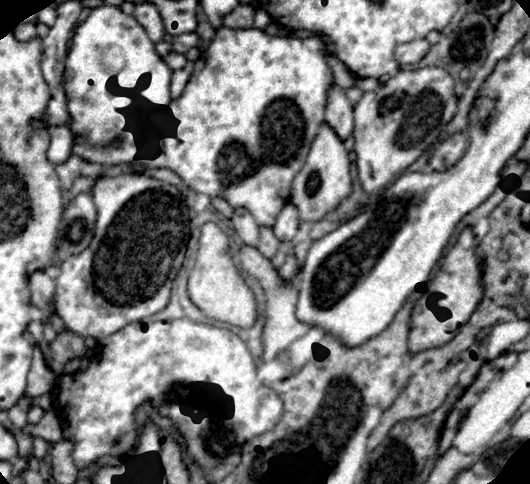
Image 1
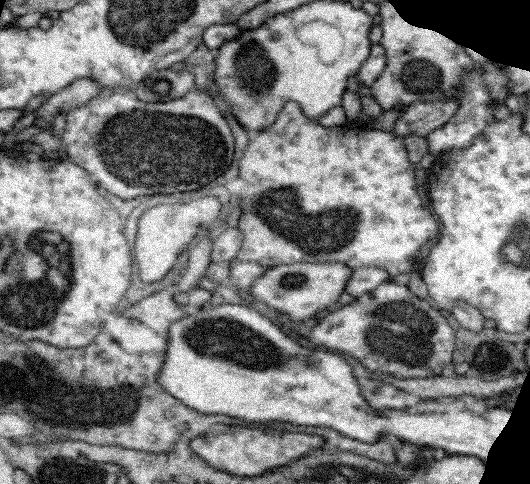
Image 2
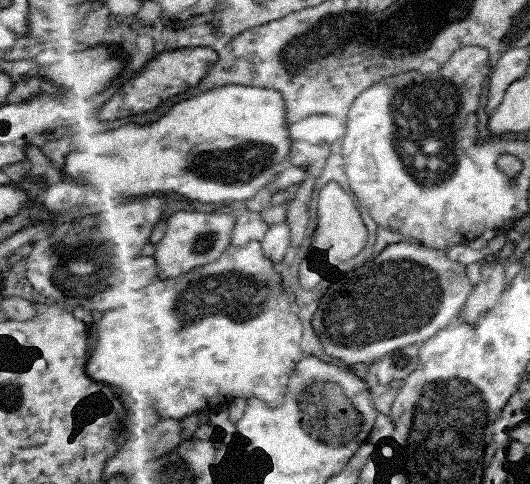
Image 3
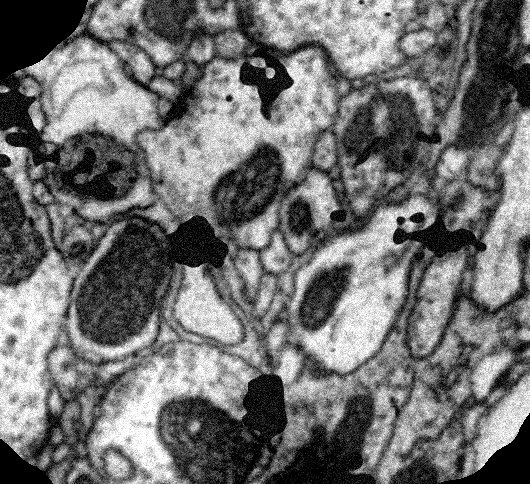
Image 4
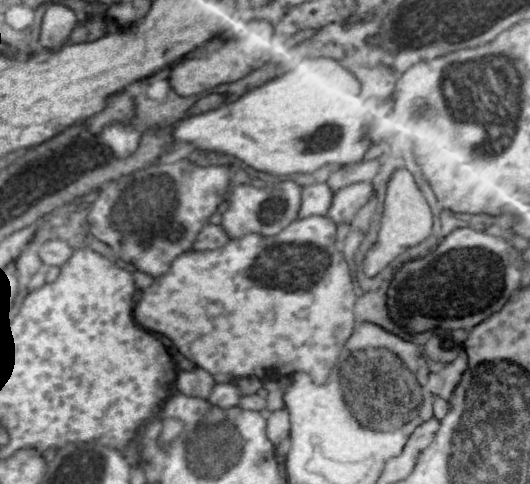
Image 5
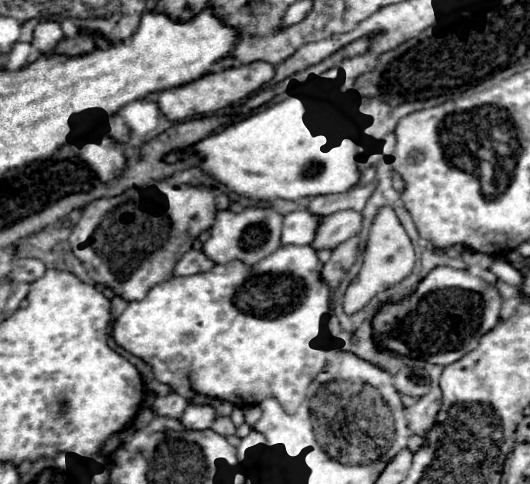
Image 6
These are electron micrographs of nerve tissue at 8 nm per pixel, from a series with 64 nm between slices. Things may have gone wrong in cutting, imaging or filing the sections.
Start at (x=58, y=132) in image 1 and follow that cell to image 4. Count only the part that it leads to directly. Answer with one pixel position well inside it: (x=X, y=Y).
(x=43, y=196)

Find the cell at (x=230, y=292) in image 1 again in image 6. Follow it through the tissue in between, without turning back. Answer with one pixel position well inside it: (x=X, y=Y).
(x=389, y=256)

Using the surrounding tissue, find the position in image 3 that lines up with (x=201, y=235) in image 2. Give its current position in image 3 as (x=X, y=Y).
(x=301, y=246)

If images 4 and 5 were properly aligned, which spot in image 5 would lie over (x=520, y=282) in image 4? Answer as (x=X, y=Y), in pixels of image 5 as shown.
(x=154, y=14)

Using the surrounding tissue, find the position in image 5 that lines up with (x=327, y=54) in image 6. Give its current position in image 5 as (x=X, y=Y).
(x=329, y=11)

